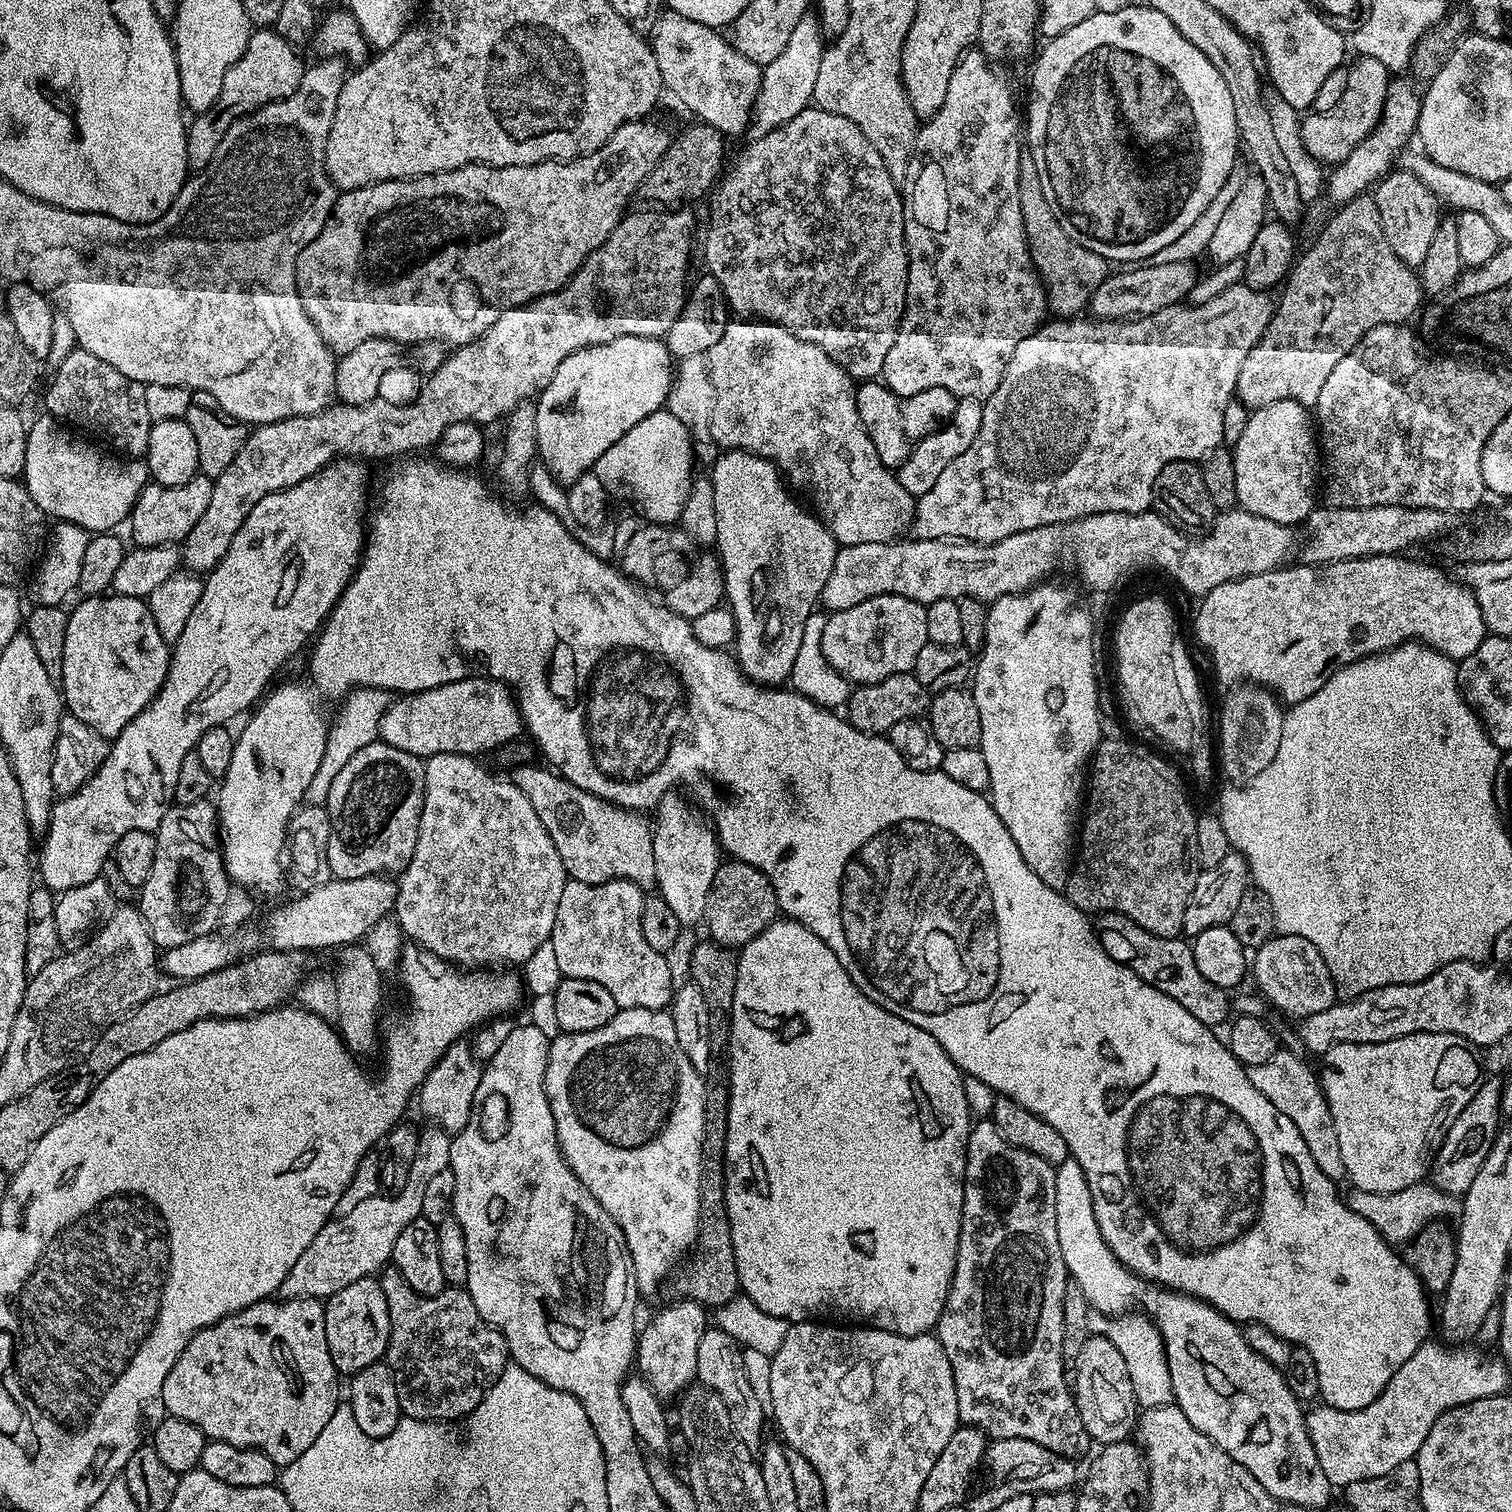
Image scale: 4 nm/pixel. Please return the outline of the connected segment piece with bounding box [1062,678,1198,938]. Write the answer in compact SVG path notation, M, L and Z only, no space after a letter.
M1097 679L1096 693L1098 694L1098 710L1100 711L1100 745L1090 761L1090 775L1086 780L1086 803L1082 808L1082 823L1078 828L1078 851L1074 856L1074 863L1071 865L1068 881L1062 890L1065 900L1069 900L1079 912L1085 914L1099 914L1102 912L1117 912L1142 926L1150 934L1158 934L1158 938L1177 938L1183 933L1182 914L1186 914L1186 902L1190 898L1190 890L1194 879L1194 857L1193 840L1195 838L1195 824L1198 817L1197 810L1192 809L1192 804L1188 801L1188 796L1184 793L1184 784L1180 781L1180 776L1159 756L1159 751L1151 752L1148 748L1143 748L1140 744L1131 744L1128 740L1108 740L1108 736L1116 736L1120 732L1120 724L1116 721L1116 700L1112 697L1111 679Z

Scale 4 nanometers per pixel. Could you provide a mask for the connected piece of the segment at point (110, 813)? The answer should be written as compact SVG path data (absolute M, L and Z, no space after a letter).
M337 458L327 464L322 471L298 482L298 486L290 486L280 492L266 494L266 498L262 498L262 502L258 502L254 506L254 510L250 510L250 514L246 514L246 522L242 522L242 530L238 530L238 534L234 534L234 542L230 542L230 550L226 550L222 562L218 562L218 566L207 573L202 598L196 603L194 610L190 610L190 618L186 618L186 626L182 626L182 634L174 641L168 661L168 676L158 695L153 698L146 710L142 710L142 714L138 714L138 718L131 720L111 741L108 756L95 774L78 791L57 799L53 803L48 830L42 836L44 845L41 848L39 845L38 848L38 876L39 879L40 876L44 879L41 881L51 888L53 893L69 892L74 886L82 886L82 882L90 882L94 877L101 875L105 871L103 869L104 863L107 860L109 863L118 838L122 838L122 834L126 834L130 830L146 830L155 833L166 810L171 808L174 803L174 786L178 786L178 769L182 767L182 758L186 758L186 754L195 749L198 738L202 738L202 734L206 734L206 730L227 725L229 723L227 720L234 719L239 712L245 711L244 713L247 713L265 695L266 689L273 683L273 681L271 682L272 675L291 656L298 655L303 650L304 643L306 643L306 648L309 641L319 633L324 621L328 618L328 613L332 611L332 607L340 599L340 595L344 593L348 583L352 581L356 569L360 567L360 558L366 543L364 468L360 464L363 463L353 462L348 458Z

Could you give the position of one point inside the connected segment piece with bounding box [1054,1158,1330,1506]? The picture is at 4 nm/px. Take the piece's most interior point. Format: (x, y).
(1214, 1371)

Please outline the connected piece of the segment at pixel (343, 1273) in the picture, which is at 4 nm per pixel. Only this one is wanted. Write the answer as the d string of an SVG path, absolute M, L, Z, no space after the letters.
M424 1126L419 1129L418 1154L414 1154L414 1166L410 1166L410 1178L406 1186L391 1194L377 1194L344 1215L337 1215L328 1221L322 1230L302 1250L298 1262L290 1266L290 1272L280 1286L279 1295L285 1300L296 1296L315 1296L327 1298L333 1296L342 1286L357 1281L363 1276L379 1273L391 1261L394 1242L398 1242L398 1234L420 1216L422 1210L422 1193L426 1190L426 1182L438 1174L438 1170L449 1168L450 1146L452 1136L439 1126Z

